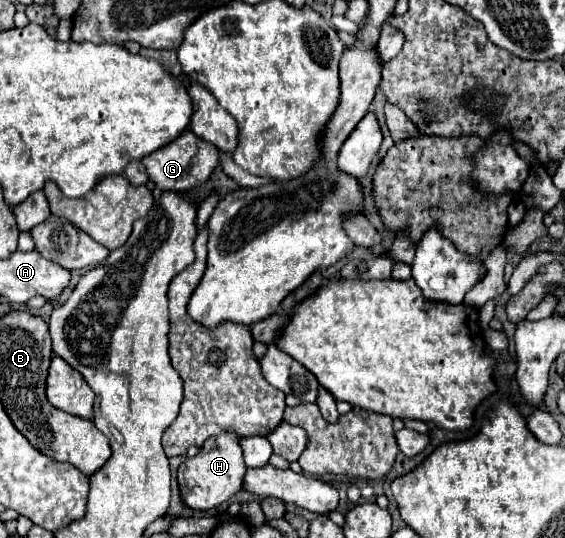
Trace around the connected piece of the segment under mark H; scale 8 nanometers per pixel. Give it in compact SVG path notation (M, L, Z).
M222 432L218 436L212 436L204 442L202 450L194 456L188 458L184 464L180 464L178 468L178 486L180 486L180 498L184 502L184 506L220 506L226 500L230 500L236 492L240 492L242 486L242 478L246 474L246 464L244 464L244 456L242 456L242 448L238 444L238 436L234 432Z

